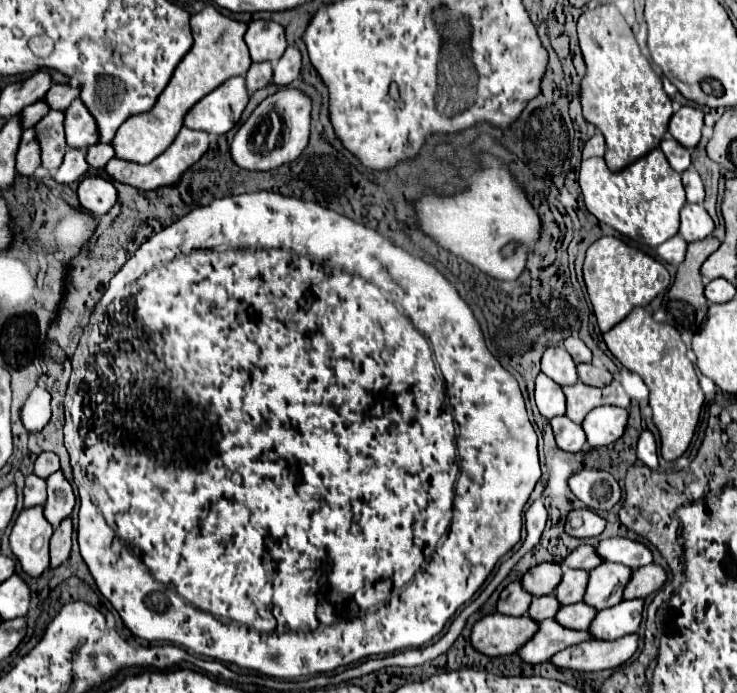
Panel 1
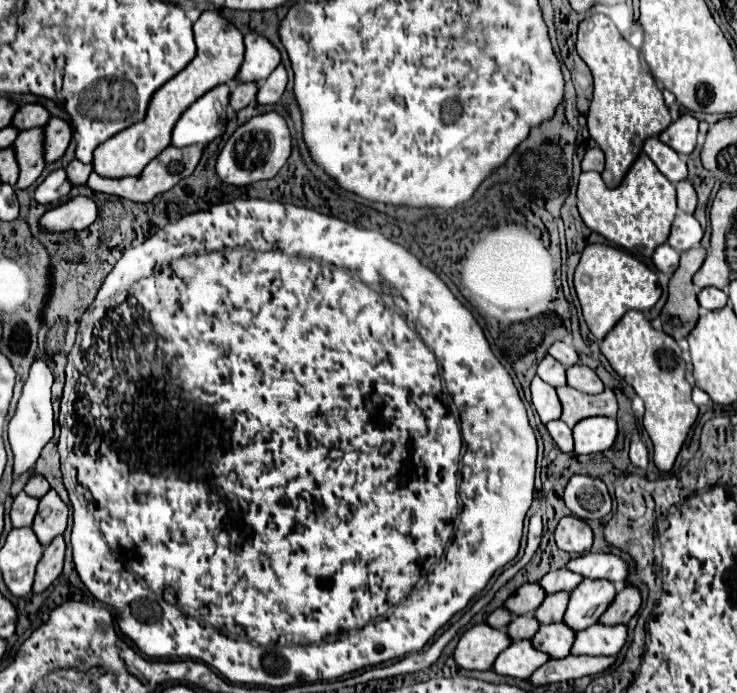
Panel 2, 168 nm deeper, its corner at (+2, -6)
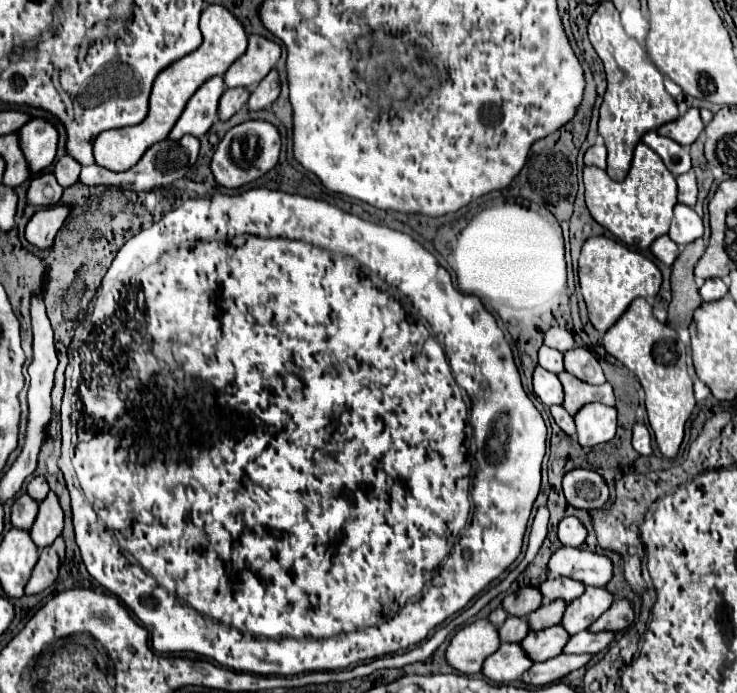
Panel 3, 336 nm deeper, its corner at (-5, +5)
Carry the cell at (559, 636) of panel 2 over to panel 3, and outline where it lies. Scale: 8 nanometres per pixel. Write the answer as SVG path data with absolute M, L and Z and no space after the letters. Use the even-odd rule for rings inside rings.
M554 625L548 627L544 631L532 631L522 639L522 649L526 649L526 655L534 661L548 661L556 655L562 653L564 645L568 643L570 635L562 629L562 625Z

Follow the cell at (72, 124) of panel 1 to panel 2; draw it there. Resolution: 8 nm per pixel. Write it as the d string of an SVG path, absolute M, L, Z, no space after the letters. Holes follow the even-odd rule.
M51 118L45 126L45 160L47 162L59 160L69 148L71 138L73 138L71 124L63 118Z

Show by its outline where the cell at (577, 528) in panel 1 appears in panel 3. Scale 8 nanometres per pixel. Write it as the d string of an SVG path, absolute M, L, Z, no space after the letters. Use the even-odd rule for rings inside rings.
M564 517L558 525L558 539L566 547L582 547L586 539L586 527L576 517Z

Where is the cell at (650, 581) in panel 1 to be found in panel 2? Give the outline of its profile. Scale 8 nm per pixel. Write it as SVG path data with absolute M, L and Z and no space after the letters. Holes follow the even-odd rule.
M627 584L621 592L617 592L615 600L611 602L611 606L603 612L603 616L599 618L601 624L627 624L631 620L631 616L639 610L641 606L641 592L637 586Z

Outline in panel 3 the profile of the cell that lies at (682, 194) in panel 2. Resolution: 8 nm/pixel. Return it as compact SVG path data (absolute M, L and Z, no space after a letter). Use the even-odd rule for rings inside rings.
M688 171L684 175L678 175L676 177L676 185L678 185L678 203L684 203L688 207L694 207L696 195L698 195L694 171Z

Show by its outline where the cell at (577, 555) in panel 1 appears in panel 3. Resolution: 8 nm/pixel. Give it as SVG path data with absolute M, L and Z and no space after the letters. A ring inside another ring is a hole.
M566 577L546 579L538 589L542 593L542 603L550 603L556 599L564 599L566 603L572 603L584 593L584 585L580 581L566 579Z

